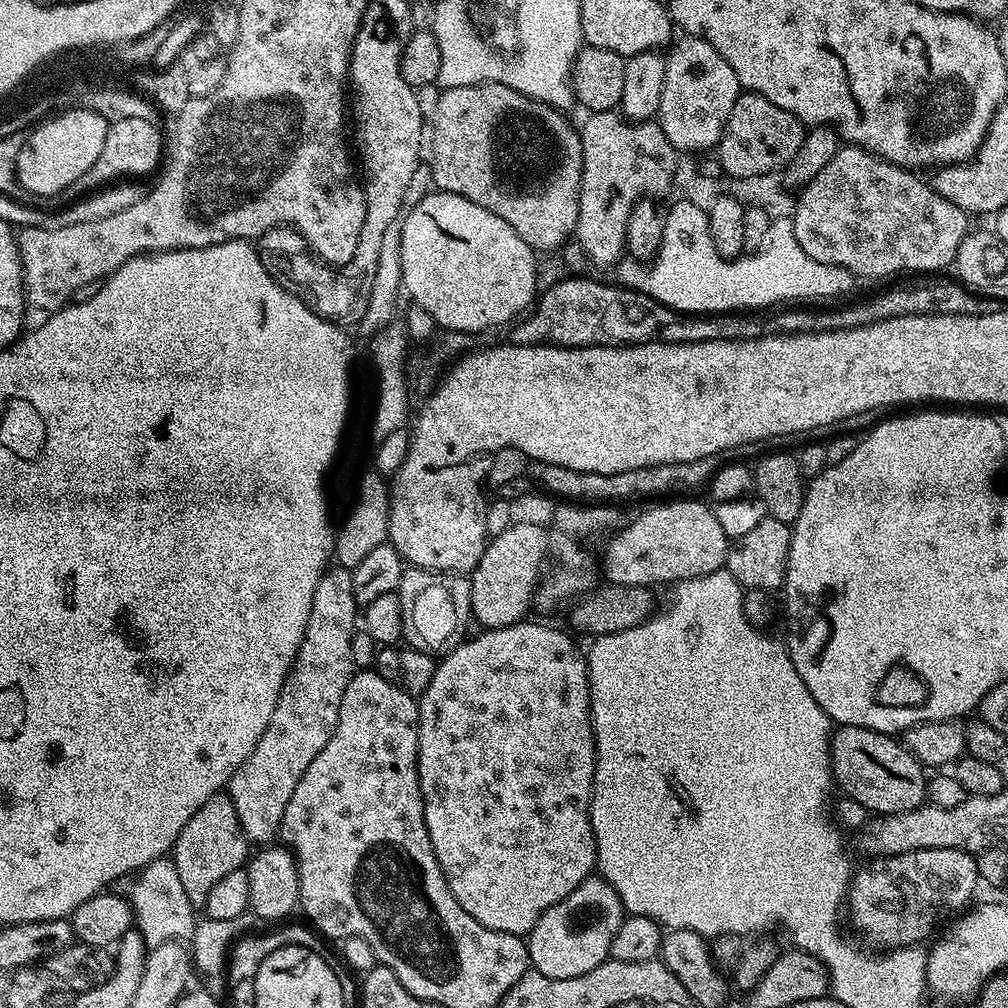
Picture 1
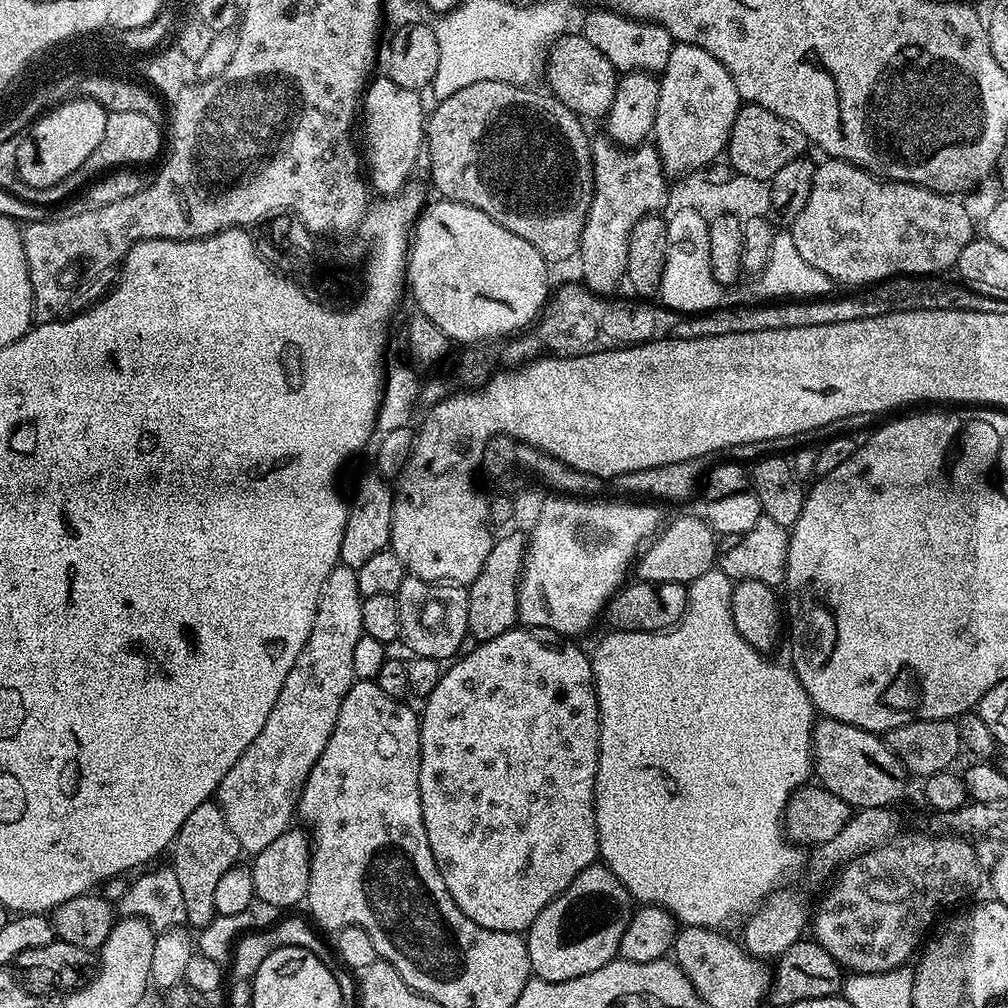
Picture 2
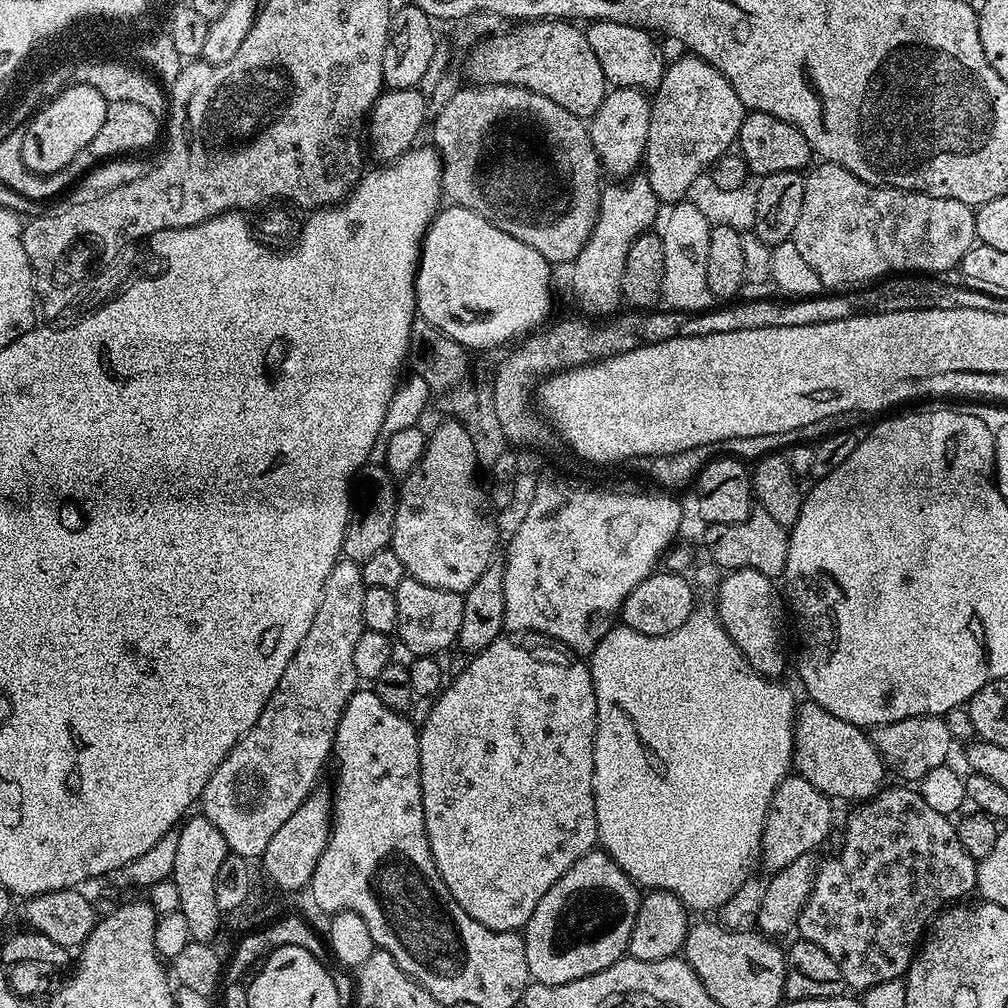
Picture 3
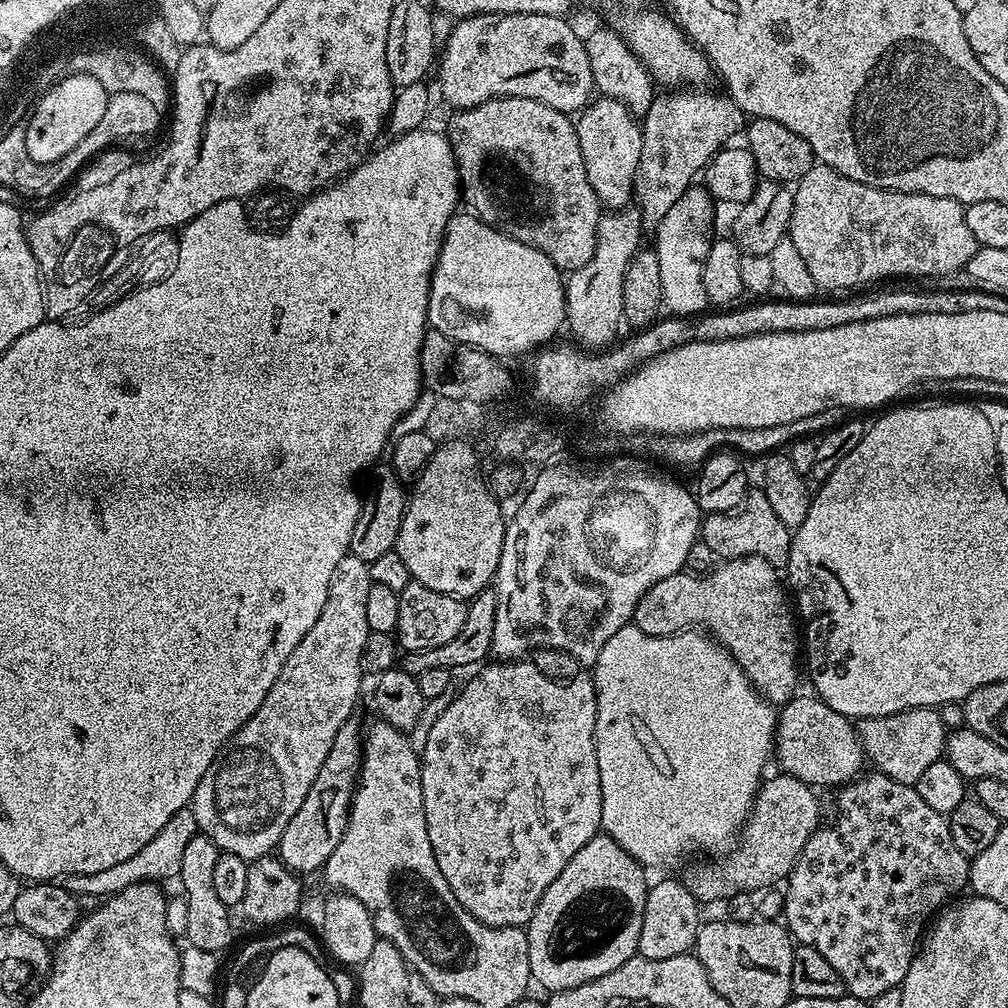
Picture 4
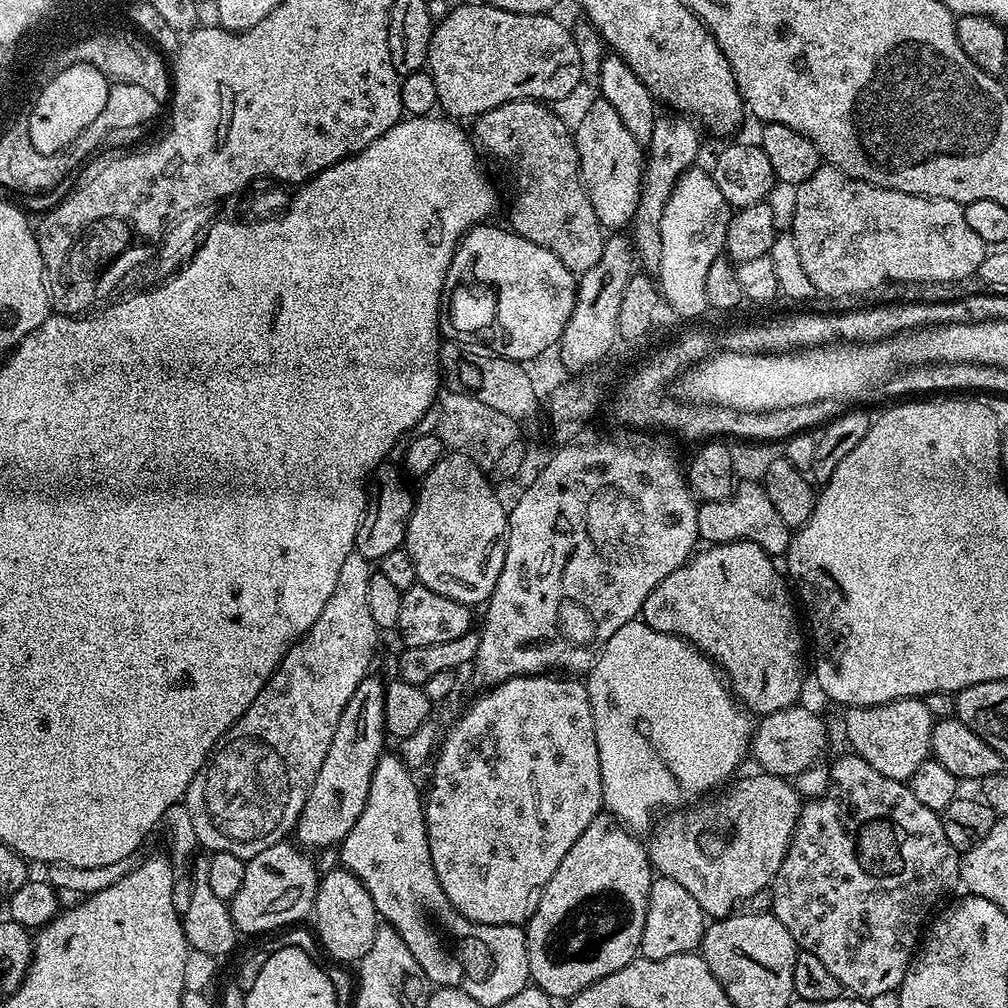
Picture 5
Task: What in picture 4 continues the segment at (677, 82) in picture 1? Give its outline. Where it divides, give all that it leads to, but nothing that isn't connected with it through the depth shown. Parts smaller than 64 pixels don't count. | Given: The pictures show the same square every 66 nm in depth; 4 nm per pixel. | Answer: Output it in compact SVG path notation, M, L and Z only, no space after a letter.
M678 88L659 93L652 100L650 110L642 118L643 130L642 153L638 160L633 184L633 199L640 212L641 227L654 232L670 207L678 202L682 194L693 185L693 180L705 169L710 159L726 144L738 130L743 127L746 118L731 97L714 92L706 92L704 88Z

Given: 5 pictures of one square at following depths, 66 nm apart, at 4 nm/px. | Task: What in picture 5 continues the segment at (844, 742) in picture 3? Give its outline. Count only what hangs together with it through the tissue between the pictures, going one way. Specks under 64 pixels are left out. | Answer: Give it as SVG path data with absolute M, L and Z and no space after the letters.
M793 706L770 712L755 721L750 756L751 759L756 759L756 764L760 767L757 769L761 773L785 778L800 776L827 750L828 728L824 725L823 718L808 708L800 707Z

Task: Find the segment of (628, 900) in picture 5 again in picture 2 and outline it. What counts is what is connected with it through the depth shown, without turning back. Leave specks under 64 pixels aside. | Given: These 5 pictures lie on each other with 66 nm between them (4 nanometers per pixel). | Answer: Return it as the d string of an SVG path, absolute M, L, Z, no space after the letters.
M603 863L582 870L558 898L540 911L526 933L533 973L541 980L566 982L617 959L622 934L634 911L626 886Z

